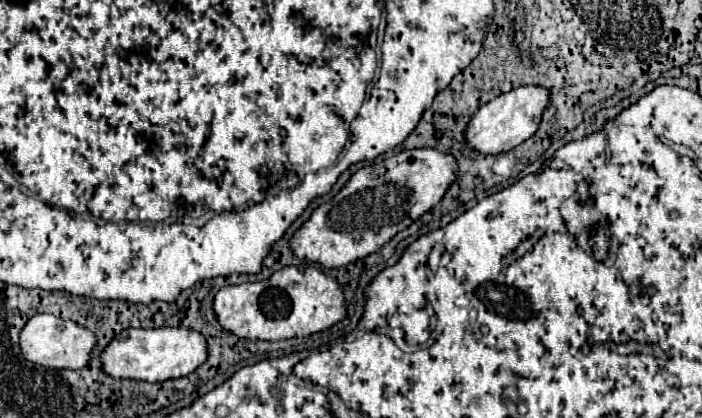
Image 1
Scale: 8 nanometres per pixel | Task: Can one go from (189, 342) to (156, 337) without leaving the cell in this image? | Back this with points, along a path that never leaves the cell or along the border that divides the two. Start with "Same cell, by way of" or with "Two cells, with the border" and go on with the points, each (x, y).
Same cell, by way of (173, 338)

